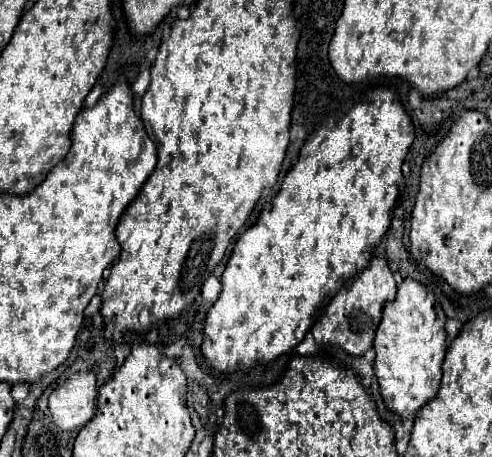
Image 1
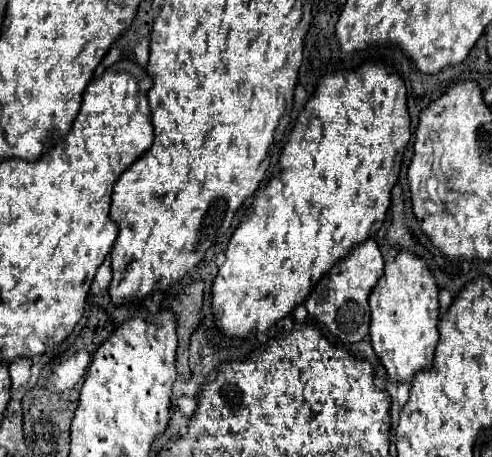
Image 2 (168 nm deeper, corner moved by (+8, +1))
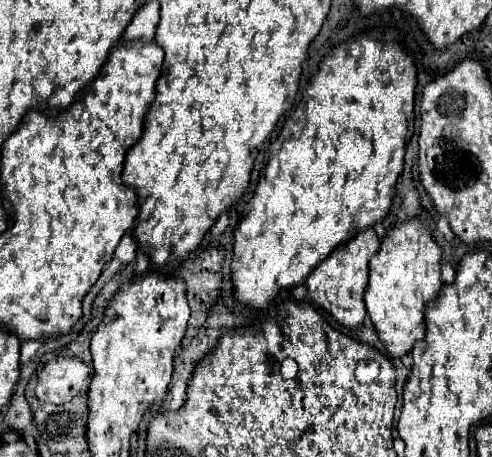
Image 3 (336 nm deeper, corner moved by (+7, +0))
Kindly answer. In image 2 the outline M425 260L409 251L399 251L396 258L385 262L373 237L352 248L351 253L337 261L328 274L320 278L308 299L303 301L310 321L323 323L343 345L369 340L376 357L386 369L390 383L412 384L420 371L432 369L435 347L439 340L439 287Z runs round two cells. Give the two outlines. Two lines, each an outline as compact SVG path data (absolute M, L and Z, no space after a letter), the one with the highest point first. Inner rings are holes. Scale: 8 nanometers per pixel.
M373 237L352 248L347 257L337 261L328 274L320 278L308 299L303 301L310 321L323 323L343 345L368 340L371 323L370 292L384 276L384 266L383 255Z
M399 251L394 260L385 262L384 276L370 292L371 323L368 340L371 342L373 353L386 369L390 383L412 384L417 373L432 369L435 347L439 340L438 324L441 319L439 287L436 283L425 260L409 251Z

